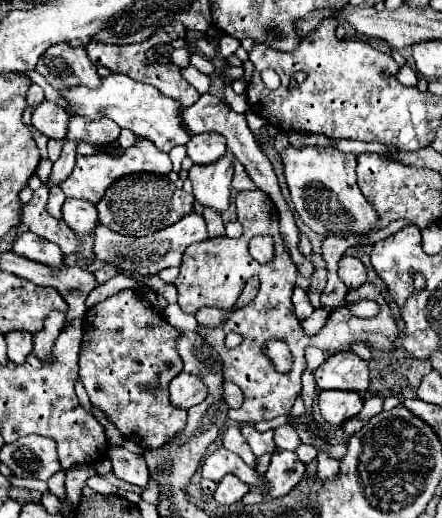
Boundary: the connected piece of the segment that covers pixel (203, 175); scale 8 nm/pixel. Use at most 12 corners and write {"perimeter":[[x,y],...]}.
{"perimeter":[[233,157],[193,165],[189,179],[201,205],[227,209]]}

